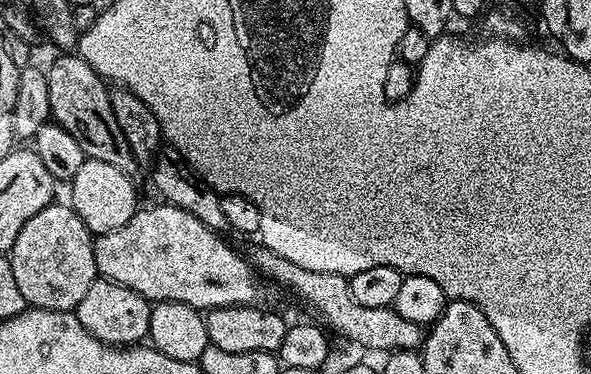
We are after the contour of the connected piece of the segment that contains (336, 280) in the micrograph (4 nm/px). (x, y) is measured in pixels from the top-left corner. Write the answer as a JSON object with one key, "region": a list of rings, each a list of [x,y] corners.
{"region":[[[259,242],[253,244],[253,248],[247,249],[246,252],[248,262],[253,269],[265,281],[273,280],[278,287],[285,288],[292,296],[297,296],[306,307],[313,308],[321,316],[319,319],[333,333],[336,331],[338,335],[345,336],[350,343],[357,344],[360,348],[369,348],[372,352],[384,352],[383,354],[411,352],[421,347],[426,335],[421,325],[406,322],[406,318],[402,318],[402,314],[398,314],[392,308],[358,306],[358,302],[354,302],[350,294],[347,276],[302,270],[302,266],[294,266],[294,262],[286,262],[286,258],[274,254],[274,250],[264,247],[263,244]]]}

